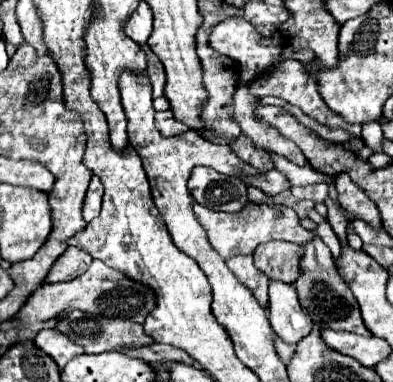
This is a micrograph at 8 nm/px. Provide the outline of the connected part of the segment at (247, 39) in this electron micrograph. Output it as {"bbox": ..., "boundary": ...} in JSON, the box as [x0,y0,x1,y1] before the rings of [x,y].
{"bbox":[210,16,278,82],"boundary":[[[240,16],[226,18],[224,22],[218,22],[212,28],[212,32],[210,32],[210,46],[216,52],[232,58],[240,66],[242,76],[248,82],[252,82],[258,74],[262,74],[278,58],[278,34],[260,36],[258,30],[250,22],[246,22],[244,18],[240,18]]]}

